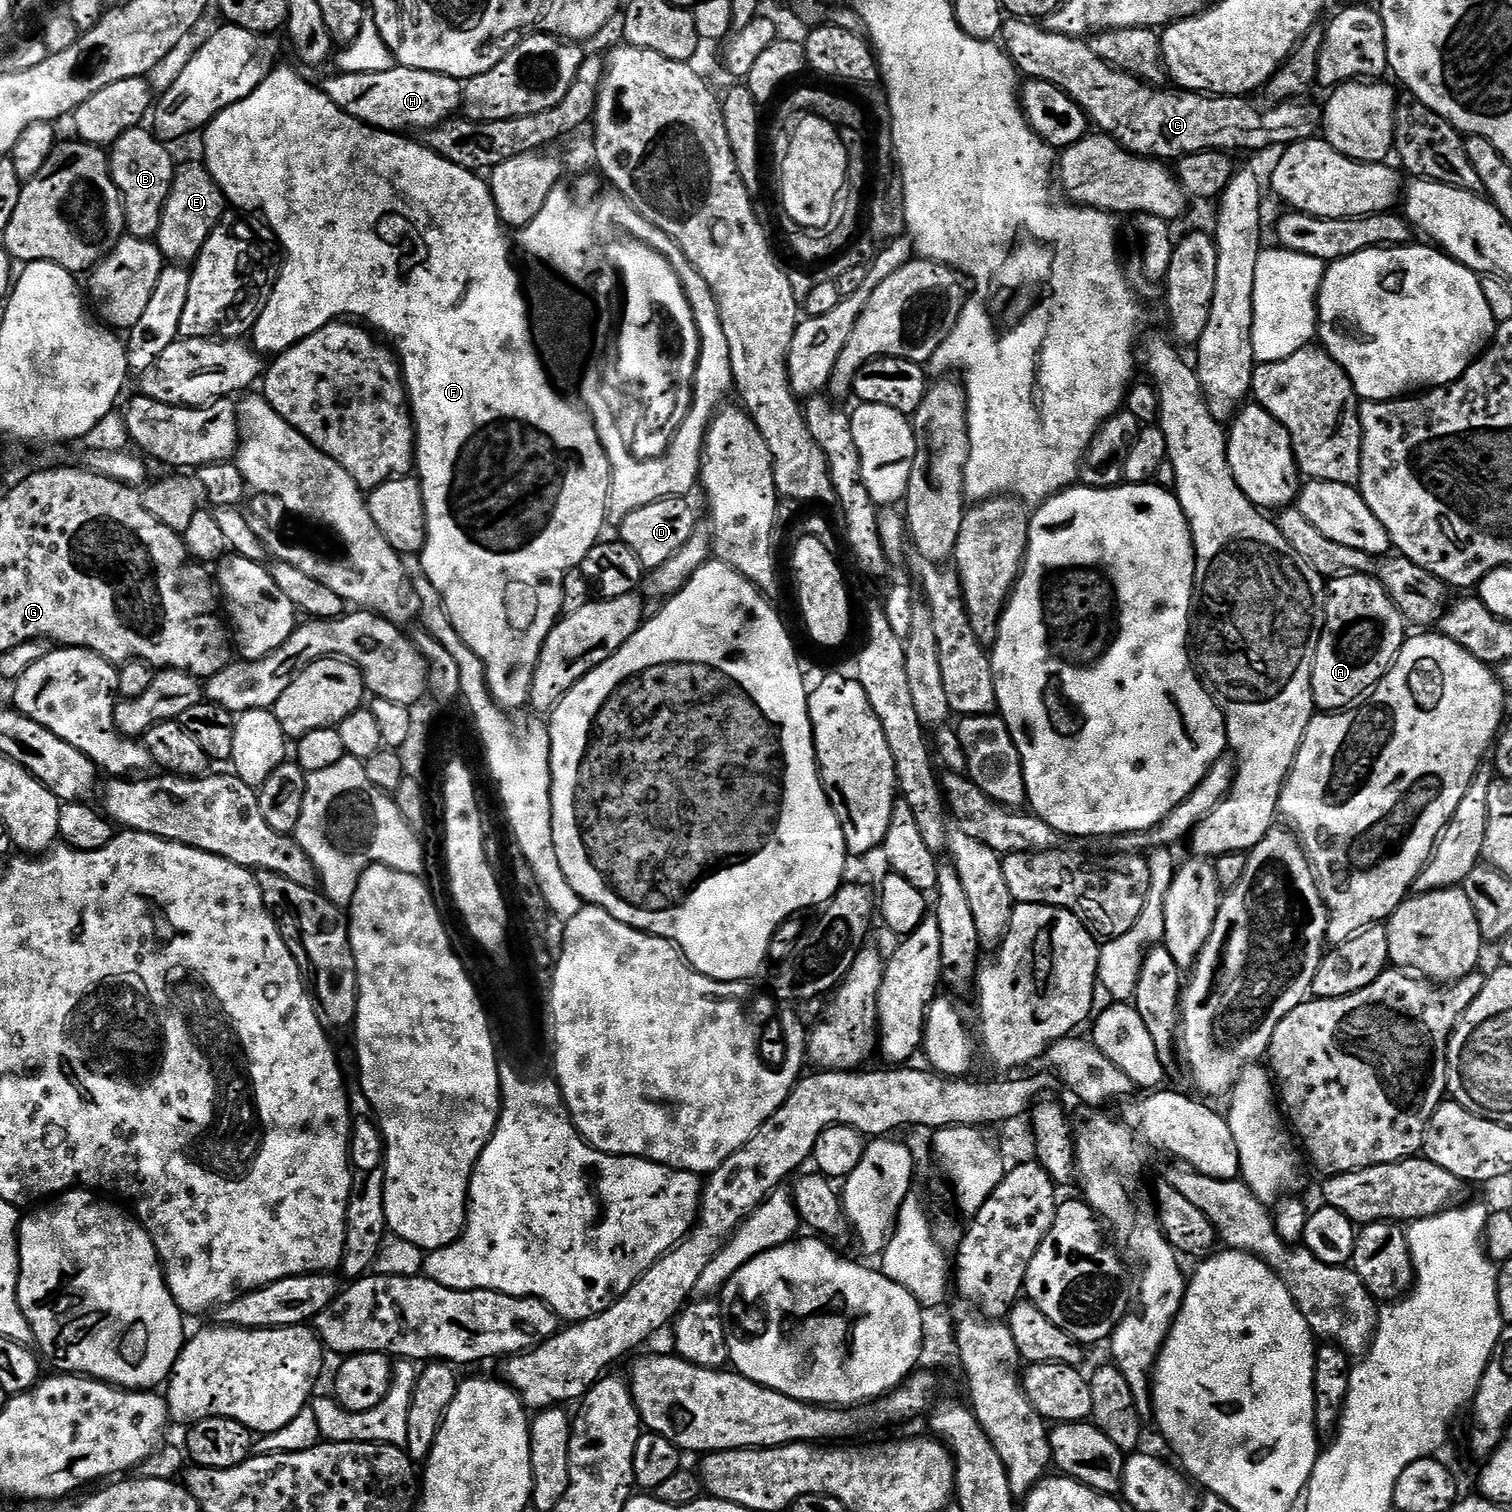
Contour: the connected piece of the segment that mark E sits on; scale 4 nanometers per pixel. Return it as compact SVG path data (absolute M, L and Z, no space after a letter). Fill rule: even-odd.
M181 163L174 174L174 182L170 186L170 194L164 203L160 225L154 237L154 243L160 248L165 261L191 265L200 255L202 246L206 246L206 238L210 238L214 226L224 216L225 211L226 201L222 190L208 173L205 164Z

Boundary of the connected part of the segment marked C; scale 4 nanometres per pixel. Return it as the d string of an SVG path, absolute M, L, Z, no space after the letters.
M1008 18L1004 22L1004 31L1002 33L1002 47L1008 53L1012 63L1016 65L1017 73L1023 74L1028 80L1041 80L1042 82L1050 82L1054 86L1058 86L1070 98L1074 98L1074 102L1078 102L1078 106L1088 115L1089 121L1093 125L1096 124L1101 133L1105 136L1112 136L1119 144L1121 144L1127 152L1132 152L1136 156L1146 156L1154 160L1163 160L1165 162L1175 162L1181 160L1183 156L1190 154L1198 154L1199 152L1227 152L1235 153L1235 148L1241 148L1244 152L1260 152L1263 148L1276 148L1297 144L1300 140L1311 140L1321 131L1322 128L1322 108L1319 103L1315 104L1312 98L1297 98L1294 100L1282 100L1273 103L1273 108L1259 108L1256 104L1251 104L1251 99L1243 96L1214 96L1207 92L1185 92L1175 86L1156 86L1145 84L1136 76L1132 76L1129 72L1123 72L1117 68L1110 67L1106 62L1102 62L1102 58L1098 58L1098 54L1094 54L1094 50L1090 50L1088 40L1079 36L1067 36L1066 34L1056 34L1050 30L1046 30L1039 23L1033 22L1028 18Z

